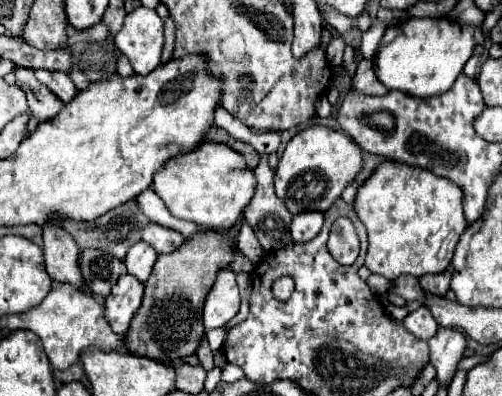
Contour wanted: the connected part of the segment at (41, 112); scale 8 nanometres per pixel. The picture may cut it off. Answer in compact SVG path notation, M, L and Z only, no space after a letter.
M18 67L16 85L26 93L30 113L34 113L38 121L48 121L50 117L56 117L62 111L64 103L58 101L58 97L54 97L54 93L50 93L50 89L46 89L46 85L42 85L34 77L32 69Z

